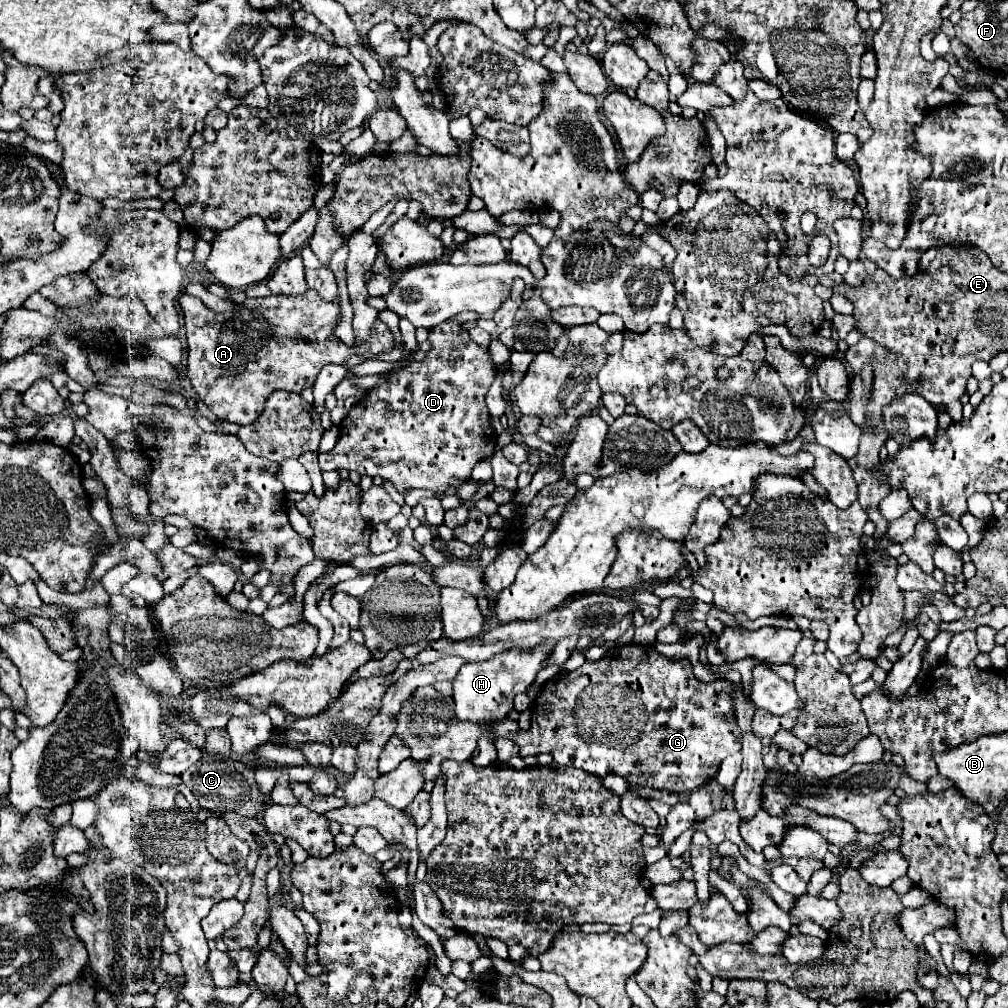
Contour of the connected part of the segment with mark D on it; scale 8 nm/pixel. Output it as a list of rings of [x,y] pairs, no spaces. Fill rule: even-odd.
[[[443,324],[443,326],[435,326],[429,330],[429,342],[431,342],[431,348],[425,356],[425,360],[421,364],[407,364],[405,368],[399,368],[399,370],[391,370],[391,372],[383,372],[387,376],[385,382],[379,382],[377,386],[373,386],[371,390],[365,392],[365,396],[349,410],[349,414],[345,416],[345,420],[341,422],[341,428],[339,428],[339,440],[337,444],[333,446],[333,450],[329,452],[323,452],[319,454],[319,466],[321,470],[355,470],[359,474],[369,474],[369,476],[381,476],[383,480],[389,480],[395,484],[395,488],[403,494],[405,490],[409,488],[425,488],[429,492],[433,492],[435,498],[443,500],[445,498],[445,492],[447,488],[451,486],[453,480],[461,480],[461,482],[467,482],[471,480],[471,470],[477,462],[481,460],[487,460],[491,458],[493,450],[495,450],[495,444],[497,444],[497,434],[491,426],[491,416],[489,416],[489,410],[487,410],[487,404],[485,404],[485,394],[489,390],[489,384],[491,384],[491,378],[493,378],[493,366],[491,362],[487,362],[487,350],[481,348],[479,344],[475,344],[473,340],[469,340],[469,336],[453,336],[457,332],[463,332],[459,328],[459,324],[451,326],[449,330],[449,324]]]

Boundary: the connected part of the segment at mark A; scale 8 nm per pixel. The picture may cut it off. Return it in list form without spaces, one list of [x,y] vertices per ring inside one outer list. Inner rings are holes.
[[[307,290],[301,296],[247,298],[241,314],[239,310],[217,314],[209,310],[201,298],[187,294],[179,298],[179,304],[185,316],[189,344],[187,378],[199,400],[219,420],[239,426],[255,422],[263,410],[263,402],[273,390],[283,388],[289,392],[301,392],[301,388],[315,382],[319,370],[329,362],[345,364],[351,354],[371,358],[393,348],[393,336],[379,320],[375,324],[375,334],[367,342],[355,340],[353,348],[343,344],[333,334],[335,318],[339,314],[337,302],[327,304],[315,294],[315,290]],[[267,332],[271,332],[271,346]]]

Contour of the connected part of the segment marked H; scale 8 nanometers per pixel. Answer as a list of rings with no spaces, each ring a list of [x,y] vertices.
[[[543,640],[531,652],[521,652],[517,648],[497,654],[485,662],[469,662],[463,664],[457,678],[453,680],[453,700],[455,714],[461,722],[473,722],[483,730],[483,736],[495,742],[495,724],[505,720],[513,710],[513,698],[519,692],[525,692],[527,686],[535,680],[541,670],[541,662],[549,656],[555,640]]]

